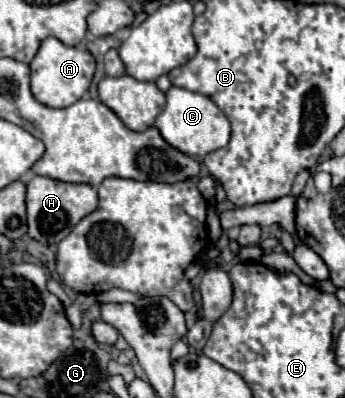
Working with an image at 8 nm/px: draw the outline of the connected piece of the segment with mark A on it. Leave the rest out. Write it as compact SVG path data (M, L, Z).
M47 37L39 47L39 53L31 61L33 97L47 107L69 107L87 93L93 73L95 73L95 57L87 49L69 47L55 37Z

